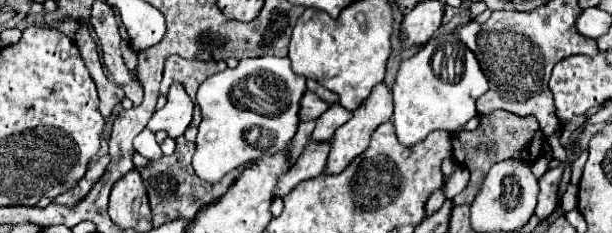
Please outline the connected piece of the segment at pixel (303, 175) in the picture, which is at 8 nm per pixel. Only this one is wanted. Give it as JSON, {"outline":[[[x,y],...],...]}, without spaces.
{"outline":[[[310,140],[308,146],[304,148],[304,152],[300,154],[300,158],[296,160],[296,164],[290,168],[290,172],[280,176],[274,196],[286,196],[296,184],[320,176],[328,162],[330,146],[332,146],[330,142],[312,142]]]}

